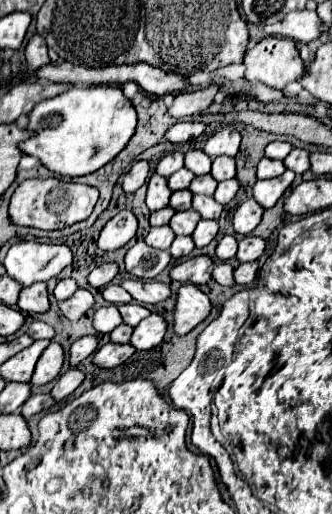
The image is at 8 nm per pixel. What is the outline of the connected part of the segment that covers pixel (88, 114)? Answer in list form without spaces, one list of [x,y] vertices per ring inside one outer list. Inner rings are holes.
[[[73,86],[71,90],[67,90],[55,98],[39,102],[29,112],[27,130],[35,132],[35,136],[21,142],[19,150],[23,154],[35,156],[45,168],[49,168],[55,174],[61,174],[67,178],[77,178],[77,176],[97,172],[107,162],[111,162],[127,146],[129,138],[135,134],[135,126],[137,126],[137,112],[135,112],[133,104],[123,96],[119,86],[91,86],[91,88]]]

